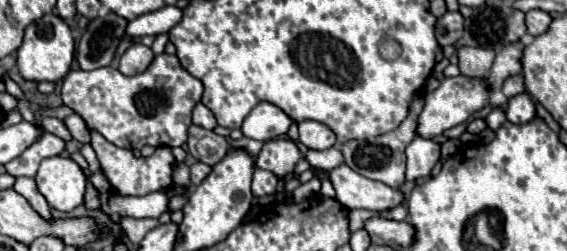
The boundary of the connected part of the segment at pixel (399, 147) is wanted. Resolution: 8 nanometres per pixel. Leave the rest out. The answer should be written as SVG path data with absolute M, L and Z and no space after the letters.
M418 94L418 96L414 96L414 100L410 104L408 118L394 132L388 132L388 134L382 134L382 136L376 136L376 138L368 138L368 140L350 140L350 142L342 144L340 152L344 156L344 164L348 164L360 176L366 176L370 180L378 180L378 182L382 182L386 186L392 186L392 188L400 188L404 184L404 168L406 168L404 150L416 136L416 132L414 132L416 116L420 114L422 106L424 106L424 98L422 98L422 94Z

